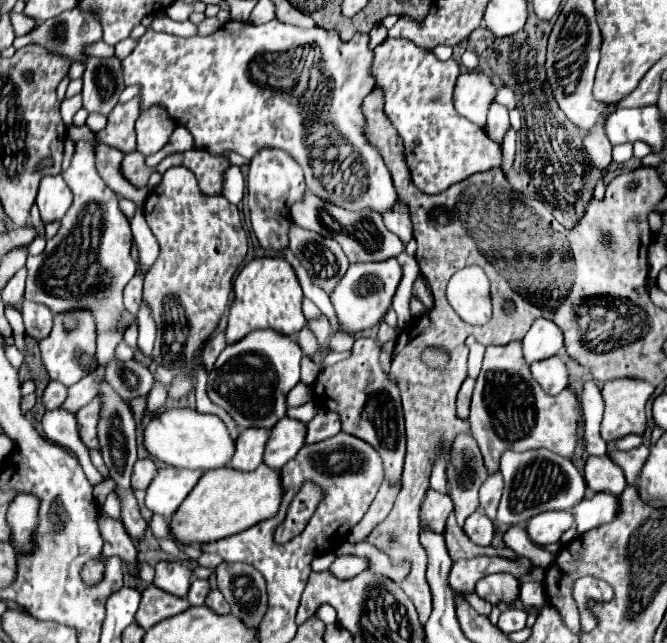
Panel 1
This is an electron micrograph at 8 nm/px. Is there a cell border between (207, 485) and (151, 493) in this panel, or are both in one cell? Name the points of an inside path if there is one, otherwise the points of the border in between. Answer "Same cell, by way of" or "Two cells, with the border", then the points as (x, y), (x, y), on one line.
Two cells, with the border (170, 521), (172, 521), (180, 504), (184, 503), (188, 494), (196, 487), (203, 473)

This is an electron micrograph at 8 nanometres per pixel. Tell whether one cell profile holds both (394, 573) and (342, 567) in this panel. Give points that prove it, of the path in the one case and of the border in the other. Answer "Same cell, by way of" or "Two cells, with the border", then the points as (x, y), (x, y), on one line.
Two cells, with the border (337, 557), (363, 557), (363, 559), (367, 561), (366, 570)

